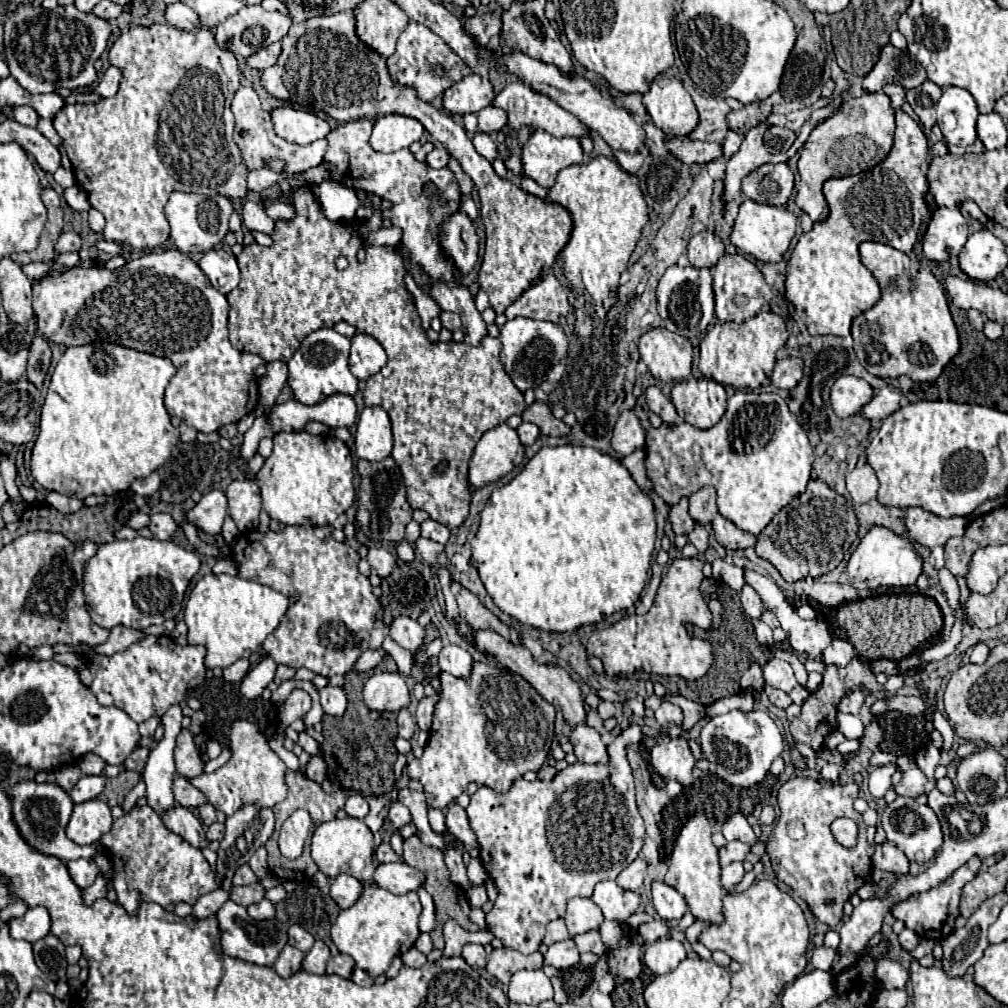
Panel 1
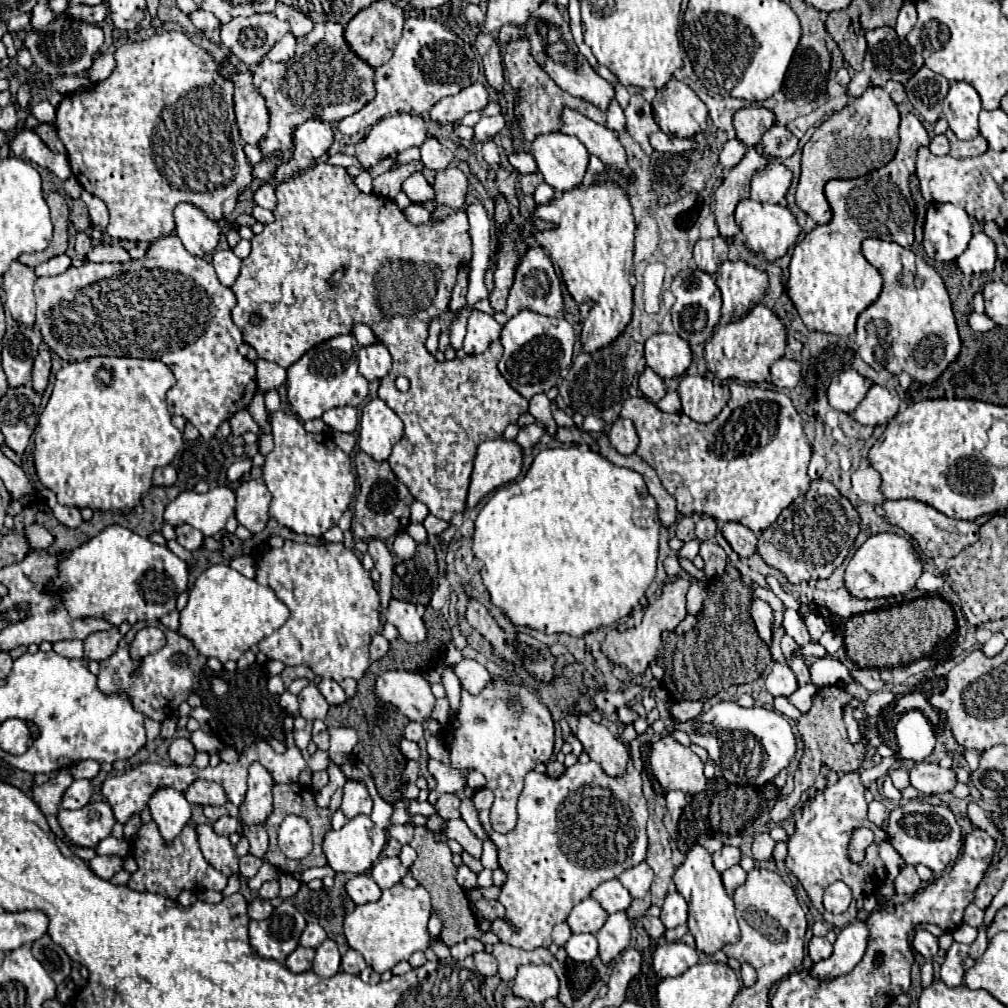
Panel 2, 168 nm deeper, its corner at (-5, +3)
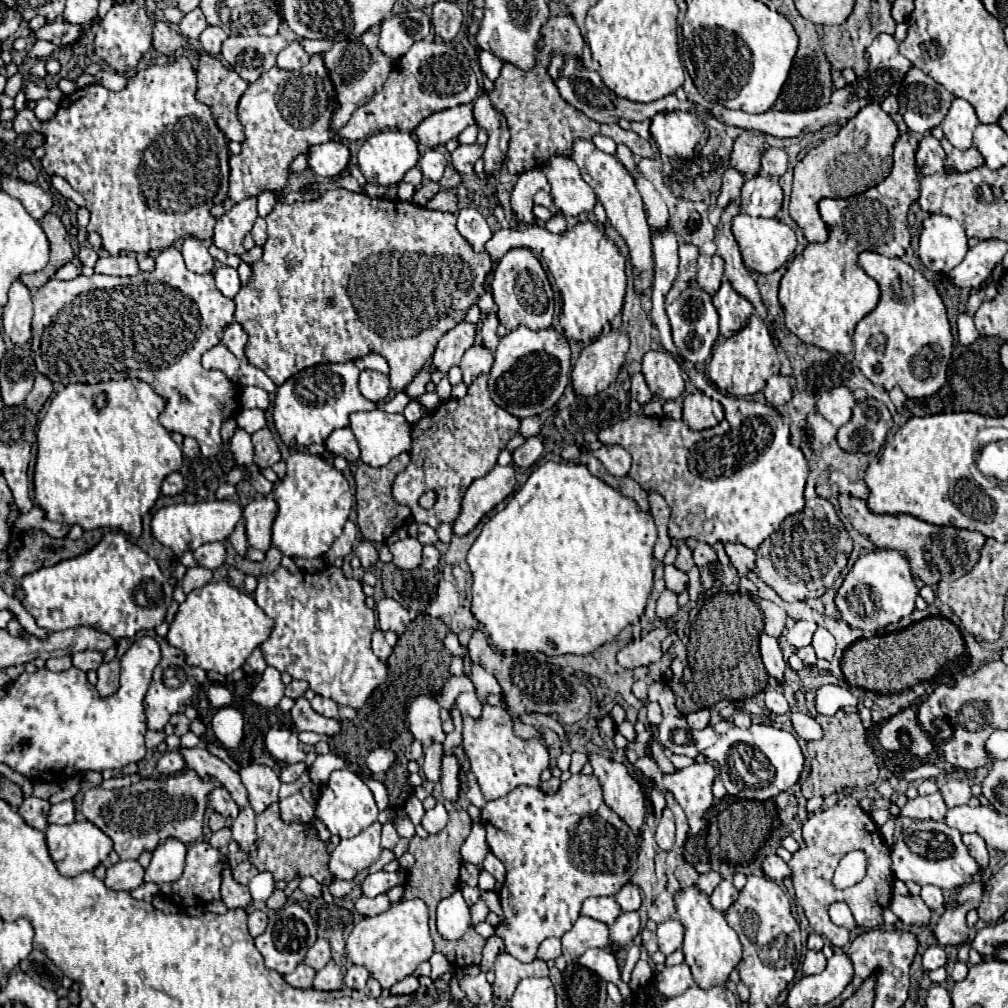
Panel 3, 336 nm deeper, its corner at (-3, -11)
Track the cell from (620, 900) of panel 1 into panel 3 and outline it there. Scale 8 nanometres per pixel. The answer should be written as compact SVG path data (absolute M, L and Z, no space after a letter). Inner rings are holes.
M593 897L593 899L585 899L581 907L581 915L603 921L605 925L611 927L615 919L621 915L621 909L613 897Z

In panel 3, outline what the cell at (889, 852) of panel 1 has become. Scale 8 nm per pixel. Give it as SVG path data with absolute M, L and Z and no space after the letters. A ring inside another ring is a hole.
M893 895L889 909L907 925L925 925L931 917L931 909L923 899L913 895Z

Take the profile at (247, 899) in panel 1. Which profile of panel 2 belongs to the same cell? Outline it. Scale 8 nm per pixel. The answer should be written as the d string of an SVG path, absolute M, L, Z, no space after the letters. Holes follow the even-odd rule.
M267 881L261 885L259 889L259 895L263 899L275 899L279 895L279 881Z

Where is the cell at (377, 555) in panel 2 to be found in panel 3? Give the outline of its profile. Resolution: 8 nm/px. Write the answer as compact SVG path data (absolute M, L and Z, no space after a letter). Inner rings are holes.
M361 541L361 543L357 545L355 553L357 553L357 557L361 559L361 567L363 567L363 569L371 569L371 567L379 561L379 553L375 551L373 543L369 543L369 541Z

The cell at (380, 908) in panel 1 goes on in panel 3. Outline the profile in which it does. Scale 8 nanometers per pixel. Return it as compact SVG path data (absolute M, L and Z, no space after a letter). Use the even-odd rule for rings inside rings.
M421 899L393 903L385 913L363 917L347 937L347 957L355 965L363 965L383 989L391 989L399 979L413 975L419 963L429 961L433 953L433 939L427 925L427 905Z

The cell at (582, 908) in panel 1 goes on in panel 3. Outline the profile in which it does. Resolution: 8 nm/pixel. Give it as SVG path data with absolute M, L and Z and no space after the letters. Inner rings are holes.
M581 915L573 929L567 931L561 937L563 943L563 953L571 955L571 957L579 957L583 951L591 949L591 947L605 947L609 941L609 929L605 923L589 919L585 915Z

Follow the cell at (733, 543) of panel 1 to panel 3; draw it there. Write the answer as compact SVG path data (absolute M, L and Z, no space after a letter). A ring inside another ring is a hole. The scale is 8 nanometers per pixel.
M725 543L725 551L739 575L745 575L755 569L755 551L751 551L749 547L741 543Z

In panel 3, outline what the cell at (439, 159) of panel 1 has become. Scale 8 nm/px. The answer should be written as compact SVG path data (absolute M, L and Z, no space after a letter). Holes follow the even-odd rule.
M429 149L421 155L419 167L421 167L421 173L423 173L425 179L439 181L443 177L445 167L447 167L447 157L437 149Z

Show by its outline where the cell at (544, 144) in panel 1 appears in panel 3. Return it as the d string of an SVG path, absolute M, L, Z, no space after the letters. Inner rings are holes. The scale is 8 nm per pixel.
M553 155L541 167L551 187L551 197L555 207L565 217L579 217L589 213L597 201L595 191L581 179L581 171L573 157Z

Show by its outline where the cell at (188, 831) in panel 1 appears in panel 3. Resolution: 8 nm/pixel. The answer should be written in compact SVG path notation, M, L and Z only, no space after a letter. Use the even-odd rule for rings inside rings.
M225 867L221 871L221 897L223 897L223 903L229 907L229 909L235 909L235 907L247 907L251 903L251 895L249 895L249 887L243 887L241 883L237 883L231 875L231 869Z

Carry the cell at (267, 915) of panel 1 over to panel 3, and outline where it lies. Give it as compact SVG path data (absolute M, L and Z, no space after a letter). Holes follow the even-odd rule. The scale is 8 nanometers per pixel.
M253 911L249 915L249 933L253 937L257 937L265 931L265 927L267 927L267 915L263 911Z

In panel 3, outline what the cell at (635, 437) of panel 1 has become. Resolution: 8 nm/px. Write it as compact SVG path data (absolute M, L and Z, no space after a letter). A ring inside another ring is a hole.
M603 445L601 449L591 451L591 455L595 455L603 463L603 467L615 477L625 477L629 473L631 455L621 445Z

